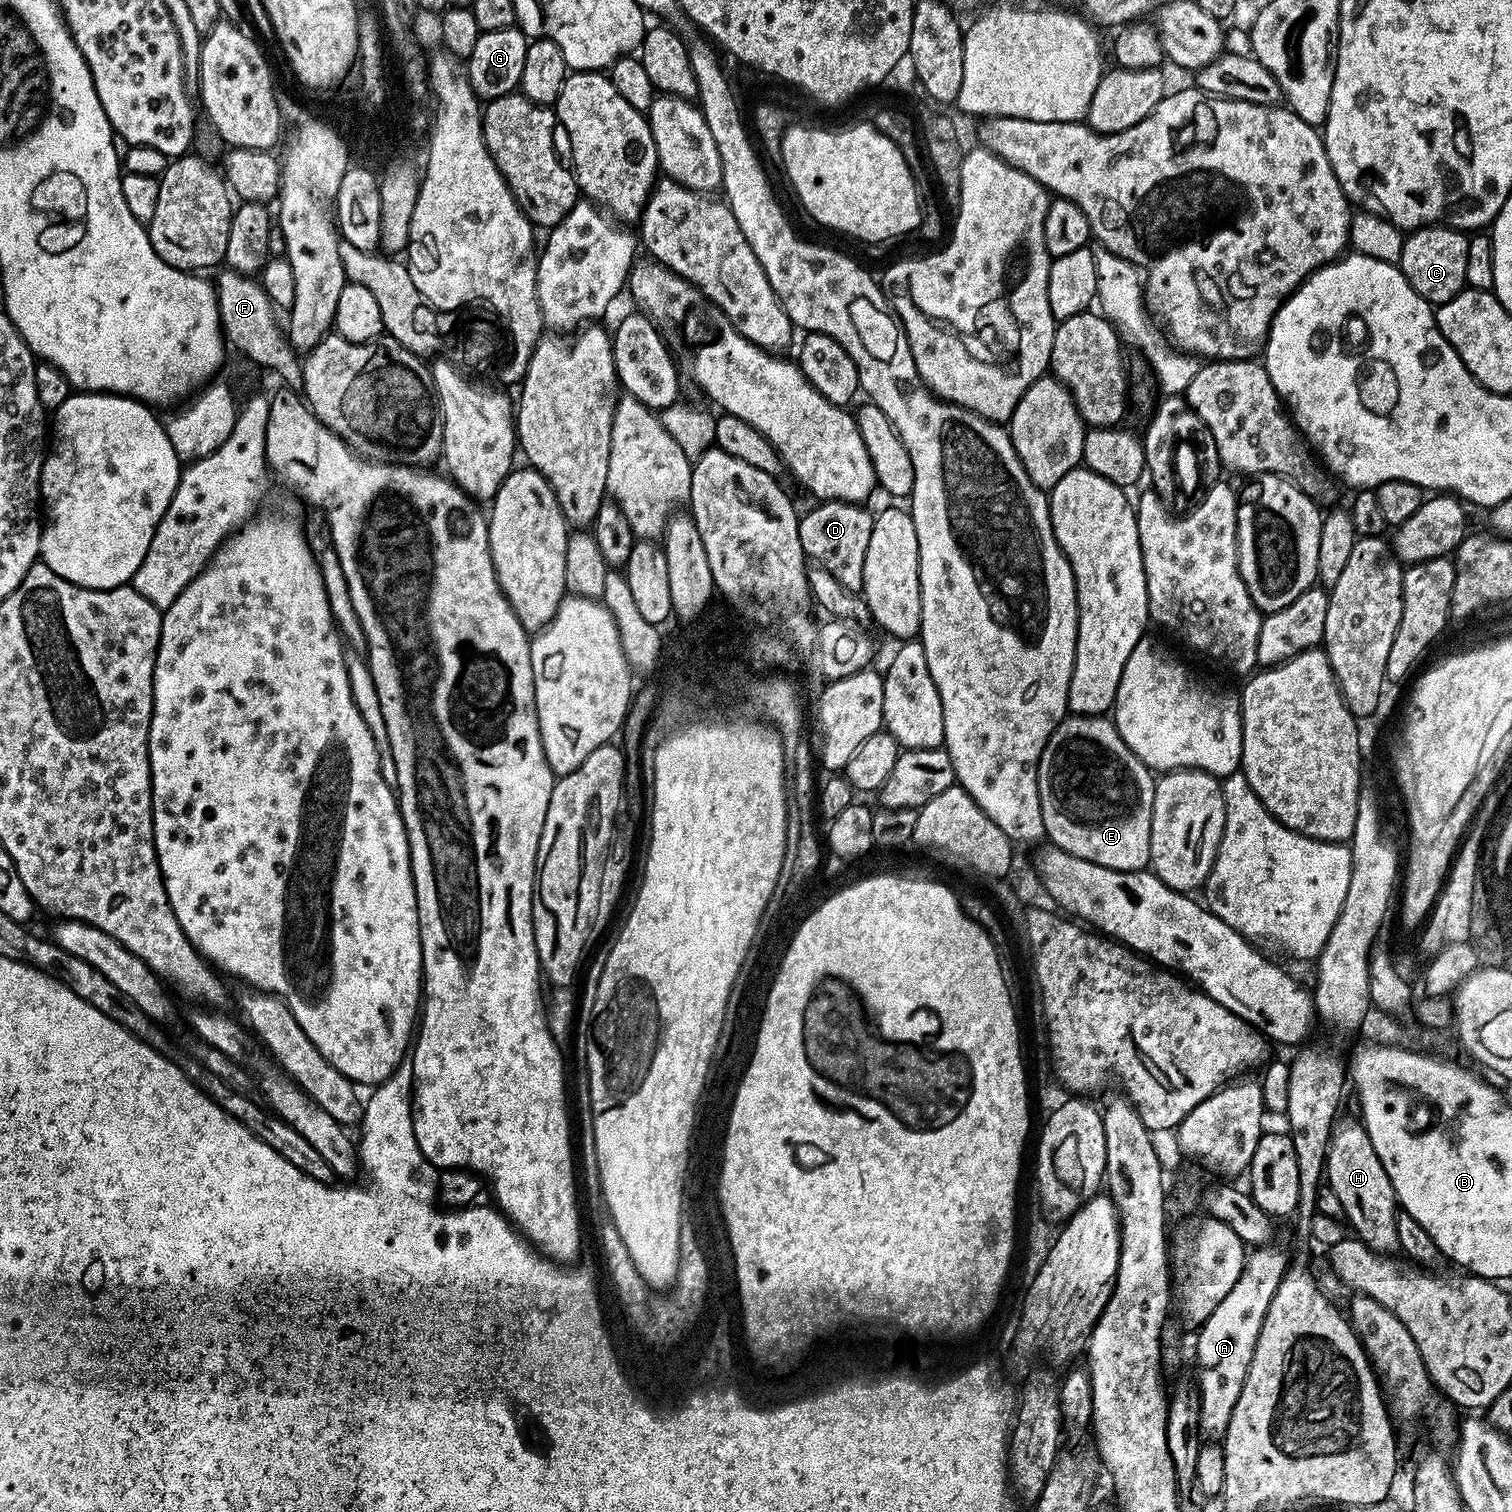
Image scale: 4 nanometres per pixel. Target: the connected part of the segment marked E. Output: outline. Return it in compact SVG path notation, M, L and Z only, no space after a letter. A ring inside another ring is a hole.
M1107 715L1065 716L1042 750L1036 781L1044 834L1055 847L1110 870L1143 872L1151 865L1150 822L1157 777L1122 742Z

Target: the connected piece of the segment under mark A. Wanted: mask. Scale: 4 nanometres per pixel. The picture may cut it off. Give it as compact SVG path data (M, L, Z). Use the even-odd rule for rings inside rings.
M1275 1243L1253 1247L1244 1257L1244 1269L1234 1282L1230 1294L1214 1306L1210 1318L1199 1325L1196 1336L1196 1364L1200 1367L1198 1391L1200 1394L1200 1430L1205 1437L1220 1438L1228 1428L1230 1414L1238 1406L1238 1394L1246 1382L1250 1362L1254 1358L1254 1346L1258 1346L1258 1334L1266 1322L1266 1312L1278 1286L1288 1272L1290 1262Z

